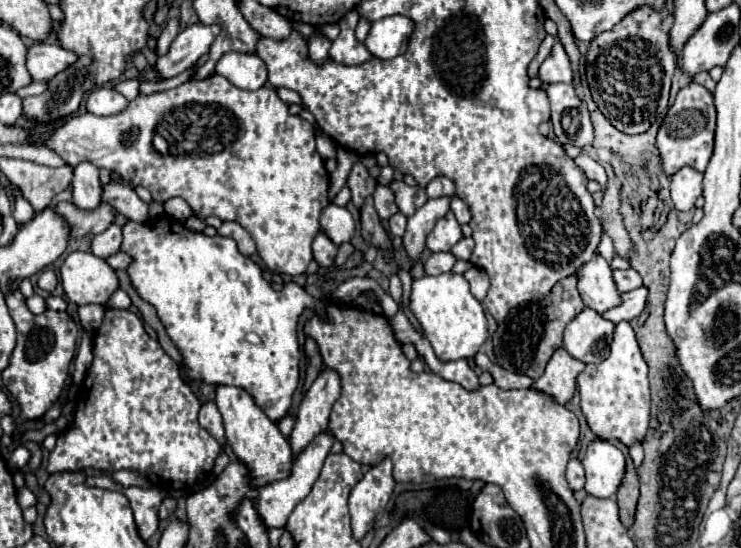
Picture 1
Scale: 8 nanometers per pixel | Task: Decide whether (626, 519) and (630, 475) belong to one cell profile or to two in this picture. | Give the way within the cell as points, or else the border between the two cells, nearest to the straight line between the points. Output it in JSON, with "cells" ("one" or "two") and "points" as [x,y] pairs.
{"cells":"one","points":[[623,497]]}

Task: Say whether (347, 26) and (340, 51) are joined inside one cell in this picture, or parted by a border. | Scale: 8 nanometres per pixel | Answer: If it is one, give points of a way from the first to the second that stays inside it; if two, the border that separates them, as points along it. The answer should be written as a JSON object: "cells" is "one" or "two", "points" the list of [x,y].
{"cells":"one","points":[[349,40]]}

